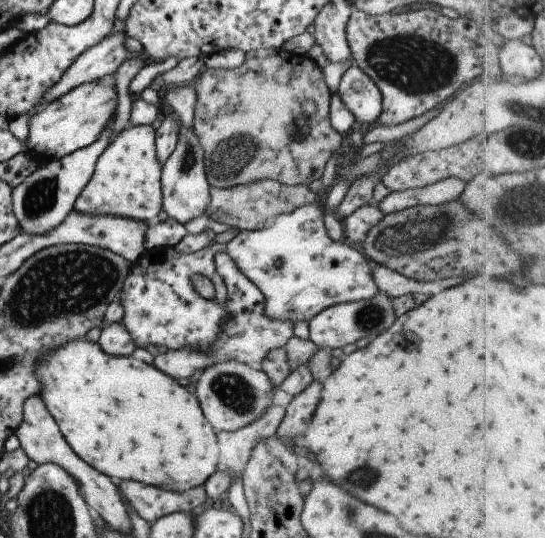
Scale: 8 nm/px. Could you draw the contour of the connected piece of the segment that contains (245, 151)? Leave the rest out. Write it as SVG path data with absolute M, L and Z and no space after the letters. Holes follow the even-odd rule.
M258 49L245 52L246 59L240 67L236 69L212 69L205 68L194 79L192 84L196 89L196 102L193 118L193 128L202 149L207 151L205 154L205 168L207 180L210 186L215 188L231 188L237 185L257 182L258 180L274 180L290 186L304 185L312 183L316 179L322 177L324 167L330 157L335 153L340 153L343 134L334 130L330 123L330 104L332 93L328 89L326 79L324 79L323 70L321 70L312 59L306 55L299 55L293 52L281 52L274 49ZM306 101L312 101L316 105L316 114L313 116L304 115L302 113L302 105Z

